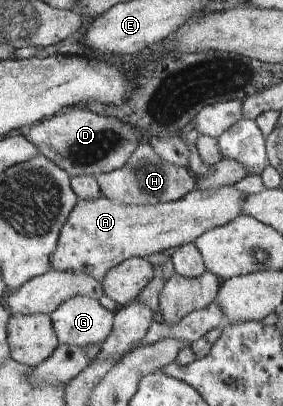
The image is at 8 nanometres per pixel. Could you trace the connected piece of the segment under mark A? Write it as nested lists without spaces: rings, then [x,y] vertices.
[[[233,184],[211,188],[211,190],[195,188],[179,200],[154,205],[124,205],[109,200],[109,197],[103,195],[93,200],[81,199],[73,208],[60,232],[59,243],[51,256],[52,268],[61,272],[86,272],[98,281],[102,281],[109,270],[128,258],[143,258],[163,252],[168,248],[177,248],[177,246],[193,243],[204,232],[232,223],[233,220],[244,214],[244,204],[247,199],[248,195],[235,188]]]

